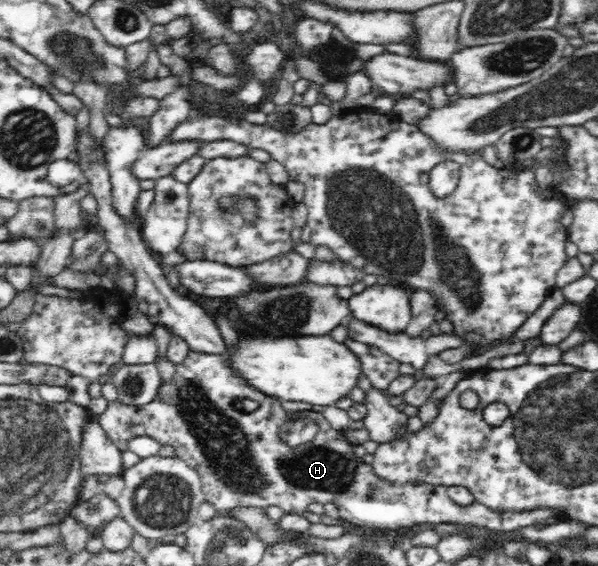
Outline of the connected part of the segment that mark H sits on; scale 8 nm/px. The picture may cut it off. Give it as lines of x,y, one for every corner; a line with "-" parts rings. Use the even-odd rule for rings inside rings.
191,351
182,364
176,366
174,378
163,383
157,396
147,404
130,405
121,401
111,401
106,410
97,418
109,439
122,451
128,450
129,442
137,436
149,436
162,446
173,447
176,457
183,459
193,467
201,479
201,488
205,501
210,502
217,514
223,515
236,508
277,506
284,513
302,514
309,504
333,502
338,508
339,518
345,518
357,526
371,526
393,530
414,524
457,524
458,526
477,526
491,531
515,531
538,524
557,523
567,510
556,508
534,508
521,511
497,511
477,501
468,505
458,505
448,495
450,488
427,483
405,484
398,486
388,480
379,479
371,464
365,463
354,451
353,445
346,440
344,431
335,430
323,417
323,413
311,408
294,407
291,411
283,408
282,400
267,396
261,391
243,384
235,372
227,367
221,354
204,354
-
311,419
318,431
309,444
293,448
280,436
280,429
288,420

